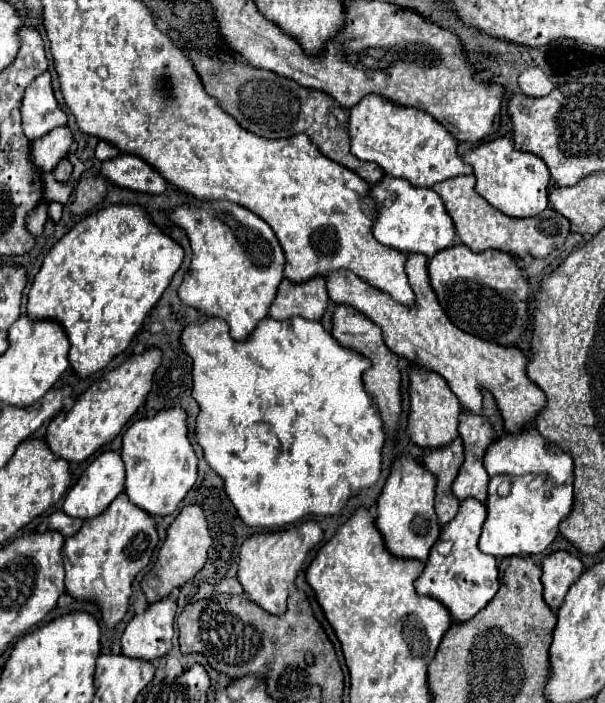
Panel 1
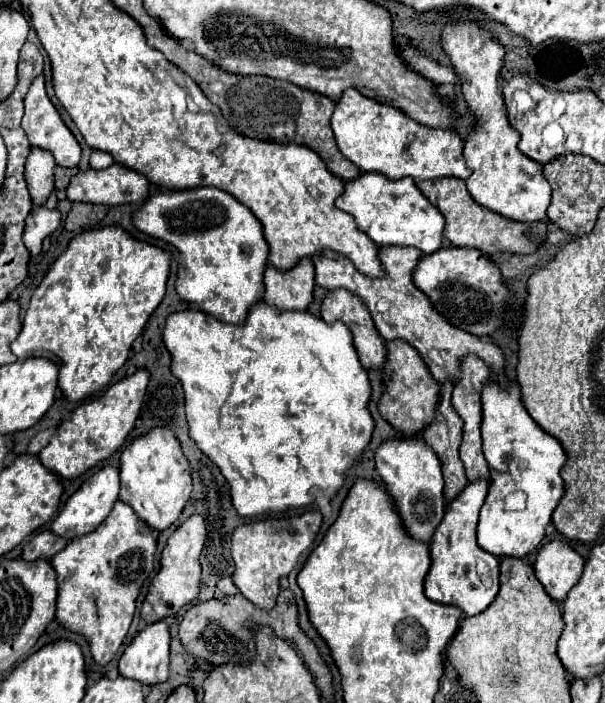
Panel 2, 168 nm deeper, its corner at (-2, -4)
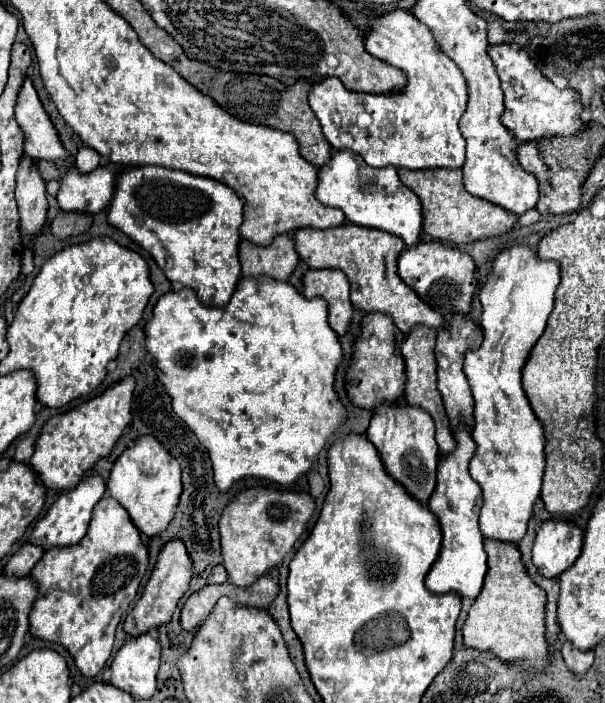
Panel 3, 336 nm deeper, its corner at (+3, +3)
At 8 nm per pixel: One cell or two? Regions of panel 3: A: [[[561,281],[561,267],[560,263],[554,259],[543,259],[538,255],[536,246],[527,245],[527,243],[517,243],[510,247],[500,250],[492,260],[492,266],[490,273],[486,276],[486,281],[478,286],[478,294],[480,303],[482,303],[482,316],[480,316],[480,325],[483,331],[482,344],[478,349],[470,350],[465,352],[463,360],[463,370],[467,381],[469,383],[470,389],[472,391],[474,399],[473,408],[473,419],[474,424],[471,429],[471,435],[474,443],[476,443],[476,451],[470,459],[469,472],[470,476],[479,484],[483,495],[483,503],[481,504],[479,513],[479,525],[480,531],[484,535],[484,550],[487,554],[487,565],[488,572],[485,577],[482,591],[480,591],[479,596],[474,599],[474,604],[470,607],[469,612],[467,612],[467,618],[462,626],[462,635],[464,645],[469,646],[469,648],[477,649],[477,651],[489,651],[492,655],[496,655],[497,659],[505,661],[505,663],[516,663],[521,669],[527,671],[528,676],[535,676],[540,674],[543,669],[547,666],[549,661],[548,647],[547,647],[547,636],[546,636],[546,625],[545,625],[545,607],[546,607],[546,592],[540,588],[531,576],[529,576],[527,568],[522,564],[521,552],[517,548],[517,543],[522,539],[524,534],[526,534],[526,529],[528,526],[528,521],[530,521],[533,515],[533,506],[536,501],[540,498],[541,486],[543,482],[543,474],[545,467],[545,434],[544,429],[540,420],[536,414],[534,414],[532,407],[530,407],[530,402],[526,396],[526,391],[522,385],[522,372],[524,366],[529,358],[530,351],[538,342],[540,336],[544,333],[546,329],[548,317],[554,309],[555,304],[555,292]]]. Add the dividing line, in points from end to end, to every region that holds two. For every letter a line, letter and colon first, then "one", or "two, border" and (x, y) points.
A: two, border (485, 538), (501, 541), (516, 543)

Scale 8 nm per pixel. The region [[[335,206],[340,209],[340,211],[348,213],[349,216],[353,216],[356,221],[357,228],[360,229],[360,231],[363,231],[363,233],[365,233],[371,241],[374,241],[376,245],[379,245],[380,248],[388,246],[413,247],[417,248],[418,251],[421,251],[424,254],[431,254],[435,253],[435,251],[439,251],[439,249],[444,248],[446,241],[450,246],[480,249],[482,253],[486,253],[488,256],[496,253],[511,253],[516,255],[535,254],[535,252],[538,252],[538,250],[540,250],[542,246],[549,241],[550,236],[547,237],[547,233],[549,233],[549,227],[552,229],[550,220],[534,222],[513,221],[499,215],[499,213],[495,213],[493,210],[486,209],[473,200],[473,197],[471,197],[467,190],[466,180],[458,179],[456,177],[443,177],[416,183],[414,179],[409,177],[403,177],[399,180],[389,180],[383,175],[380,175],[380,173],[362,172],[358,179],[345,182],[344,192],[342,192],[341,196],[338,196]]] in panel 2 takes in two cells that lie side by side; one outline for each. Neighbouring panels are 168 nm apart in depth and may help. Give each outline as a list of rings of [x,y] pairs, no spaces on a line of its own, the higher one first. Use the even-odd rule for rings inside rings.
[[[364,173],[358,179],[345,182],[344,192],[335,206],[353,216],[357,228],[380,248],[401,246],[417,248],[424,254],[444,248],[445,217],[418,189],[414,179],[386,179],[380,173]]]
[[[443,177],[416,183],[433,205],[438,207],[445,217],[444,238],[450,246],[480,249],[488,256],[496,253],[511,253],[516,255],[535,254],[549,241],[550,220],[520,222],[513,221],[486,209],[473,200],[467,190],[466,180],[456,177]]]

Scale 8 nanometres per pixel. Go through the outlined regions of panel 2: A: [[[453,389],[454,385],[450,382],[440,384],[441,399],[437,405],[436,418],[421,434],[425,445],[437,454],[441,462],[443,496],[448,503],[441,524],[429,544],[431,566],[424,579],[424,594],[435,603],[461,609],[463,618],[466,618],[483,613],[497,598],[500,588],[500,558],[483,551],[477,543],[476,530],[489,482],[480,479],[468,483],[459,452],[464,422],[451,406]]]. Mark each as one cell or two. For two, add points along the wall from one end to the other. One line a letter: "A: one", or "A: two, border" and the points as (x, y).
A: two, border (468, 483), (457, 497), (448, 504)

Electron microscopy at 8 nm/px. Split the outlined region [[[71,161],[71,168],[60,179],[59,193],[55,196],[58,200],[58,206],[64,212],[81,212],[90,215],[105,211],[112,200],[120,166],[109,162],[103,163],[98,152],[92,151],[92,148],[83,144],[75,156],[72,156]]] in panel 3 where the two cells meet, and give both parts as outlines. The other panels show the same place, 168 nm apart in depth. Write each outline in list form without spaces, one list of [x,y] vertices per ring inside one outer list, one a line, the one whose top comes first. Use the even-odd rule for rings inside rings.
[[[83,144],[75,156],[72,156],[71,161],[76,170],[81,172],[81,174],[88,174],[103,164],[98,152],[92,151],[92,148],[88,148],[88,146]]]
[[[103,163],[88,174],[81,174],[73,166],[60,179],[59,193],[55,196],[64,212],[81,212],[96,215],[110,205],[115,191],[120,166]]]

